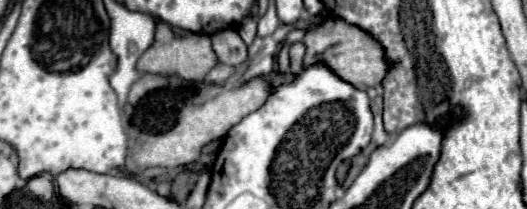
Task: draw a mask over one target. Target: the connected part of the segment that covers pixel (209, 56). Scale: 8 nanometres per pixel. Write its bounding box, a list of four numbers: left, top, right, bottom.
[138,21,216,81]

